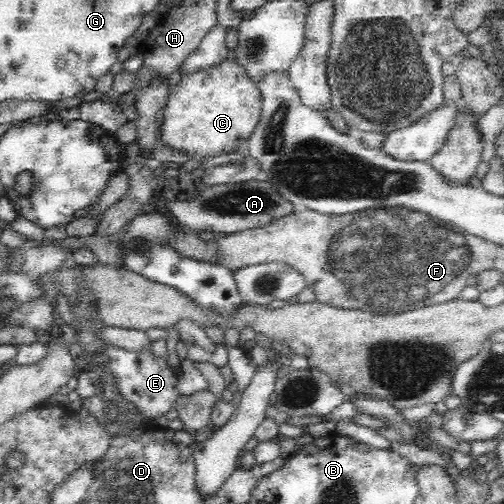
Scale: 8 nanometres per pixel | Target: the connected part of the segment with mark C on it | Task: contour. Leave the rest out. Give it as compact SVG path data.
M222 60L220 64L216 64L216 66L212 66L212 68L206 68L206 70L200 70L200 72L182 76L179 83L170 90L169 97L163 108L164 120L160 126L160 137L165 146L184 152L189 158L214 158L246 148L248 140L254 132L254 128L256 128L260 122L261 112L262 93L260 93L258 85L252 80L252 77L248 75L248 71L246 71L242 65L238 65L236 60Z

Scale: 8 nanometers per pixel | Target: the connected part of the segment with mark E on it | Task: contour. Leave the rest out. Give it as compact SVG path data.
M109 345L107 354L111 358L110 372L113 372L113 376L117 378L122 396L134 406L136 412L140 412L142 416L146 416L150 420L166 417L168 412L175 409L177 401L181 398L181 394L178 393L181 372L180 369L176 369L170 364L168 358L166 360L160 358L158 354L152 352L150 346L134 352L134 350L124 350L124 348Z

